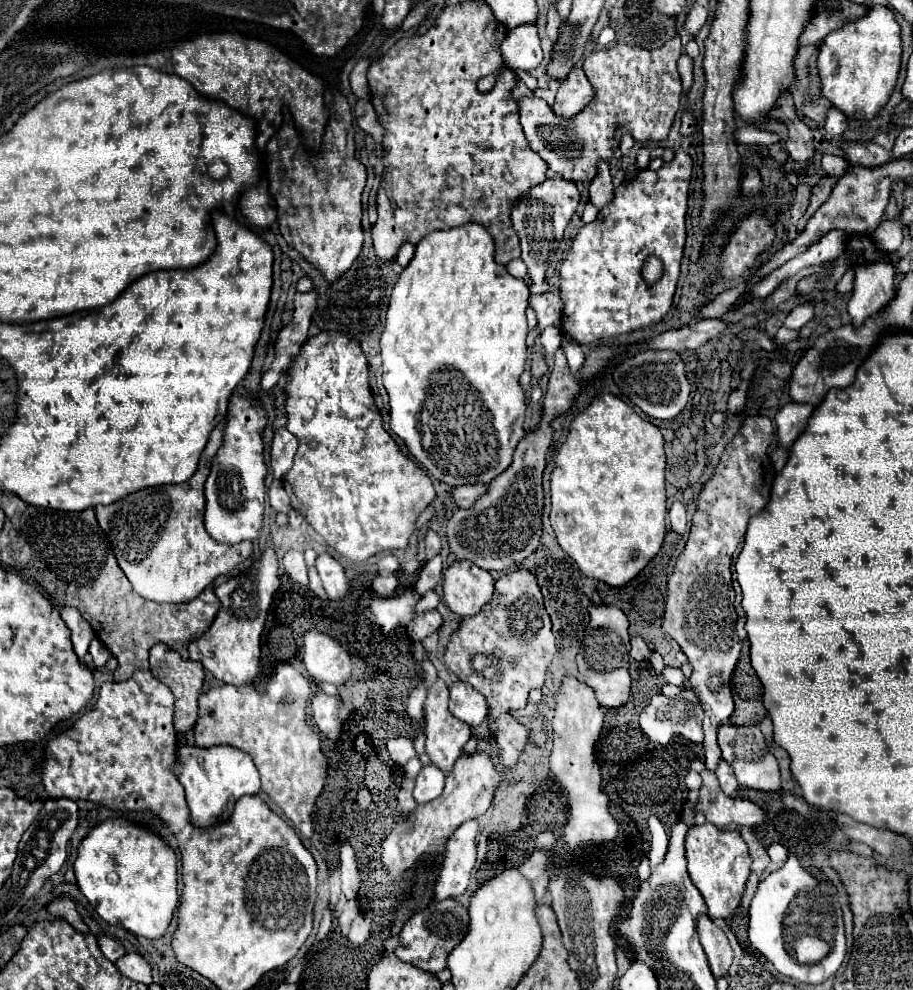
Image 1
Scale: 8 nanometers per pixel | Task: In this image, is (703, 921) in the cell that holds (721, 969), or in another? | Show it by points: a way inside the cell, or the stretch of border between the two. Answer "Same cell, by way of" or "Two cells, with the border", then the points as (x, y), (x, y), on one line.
Same cell, by way of (718, 970)

